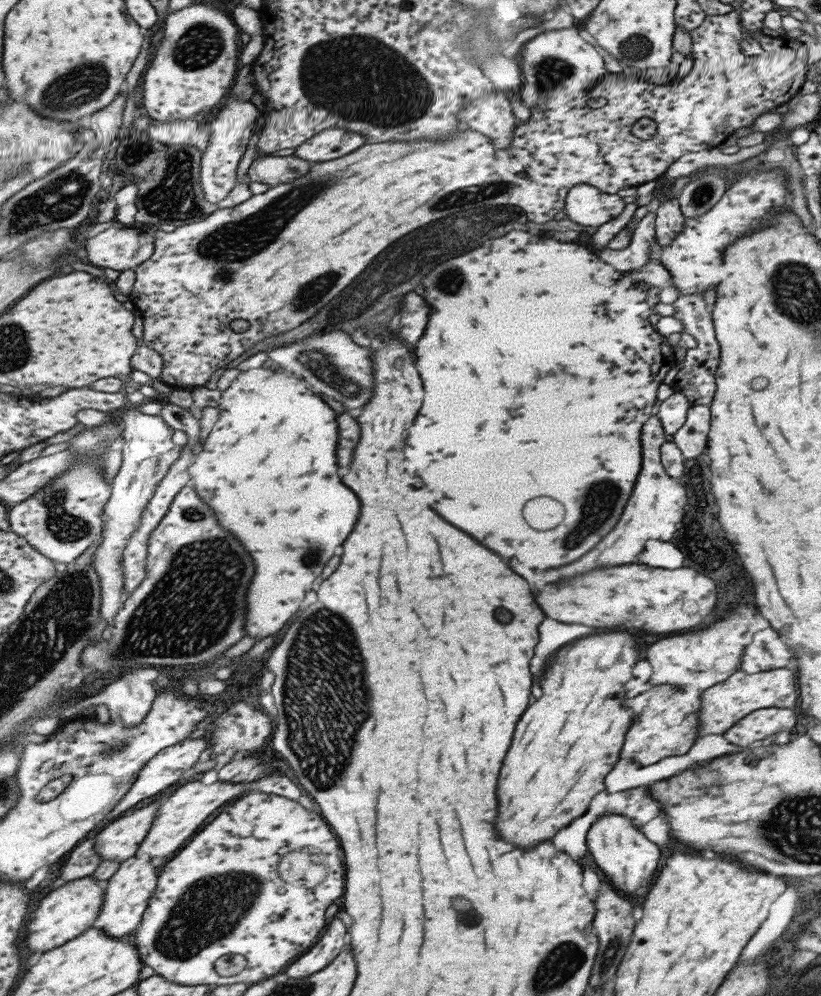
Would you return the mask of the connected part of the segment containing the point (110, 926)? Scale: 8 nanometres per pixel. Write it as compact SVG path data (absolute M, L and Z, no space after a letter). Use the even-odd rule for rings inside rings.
M133 855L121 862L113 875L103 883L104 900L99 917L93 924L95 930L101 930L111 938L121 938L136 930L143 911L154 893L158 877L158 869L155 869L149 862L150 860Z

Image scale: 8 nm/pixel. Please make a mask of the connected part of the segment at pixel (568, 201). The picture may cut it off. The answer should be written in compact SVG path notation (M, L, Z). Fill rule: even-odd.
M588 184L573 185L564 198L565 214L581 226L599 226L613 220L623 208L615 194L607 194Z

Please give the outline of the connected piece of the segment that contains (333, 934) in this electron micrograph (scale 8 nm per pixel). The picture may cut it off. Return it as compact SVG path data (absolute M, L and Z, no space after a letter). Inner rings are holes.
M329 919L325 932L313 946L283 970L289 978L305 978L325 968L344 948L347 930L340 919Z

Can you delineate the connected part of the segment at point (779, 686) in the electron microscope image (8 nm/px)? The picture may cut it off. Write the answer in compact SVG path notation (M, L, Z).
M776 668L763 672L747 674L735 671L723 682L706 688L700 694L700 713L698 716L698 737L710 734L722 735L730 726L733 726L745 714L757 708L791 708L797 700L797 682L791 670Z

